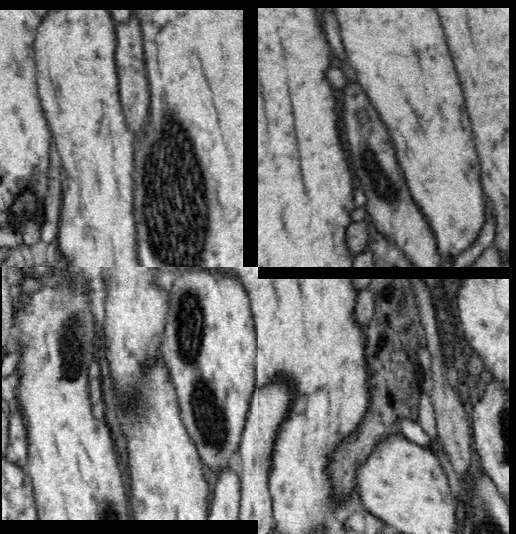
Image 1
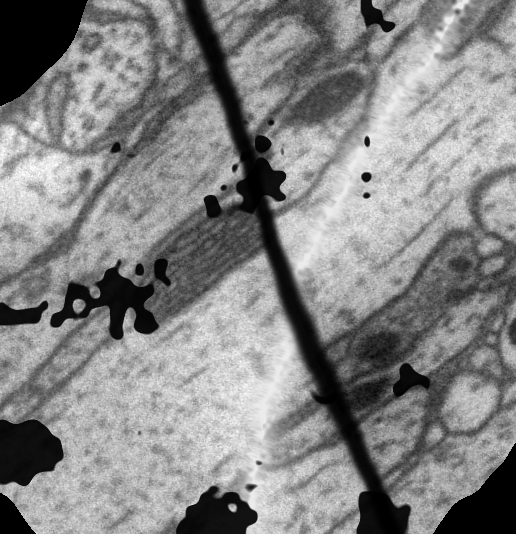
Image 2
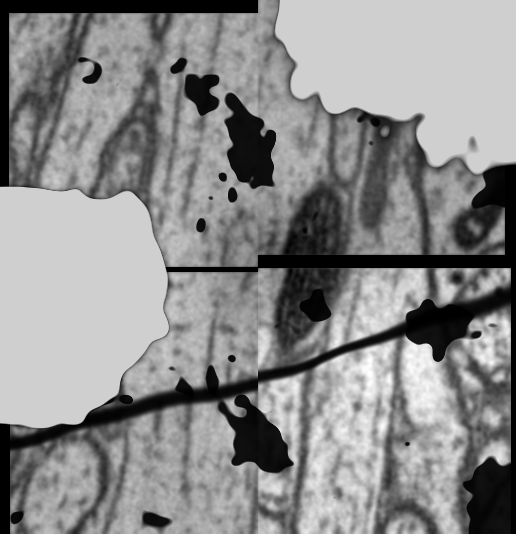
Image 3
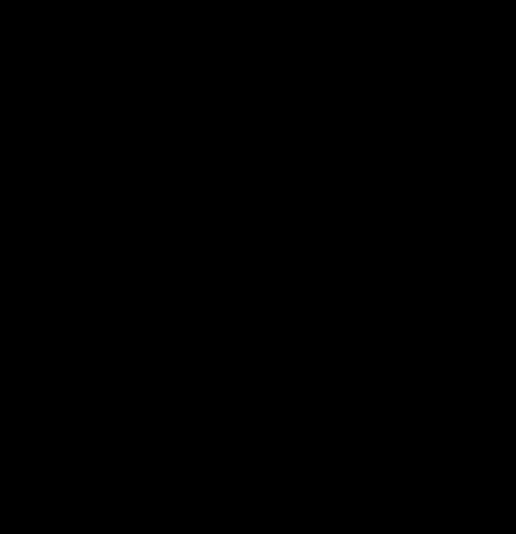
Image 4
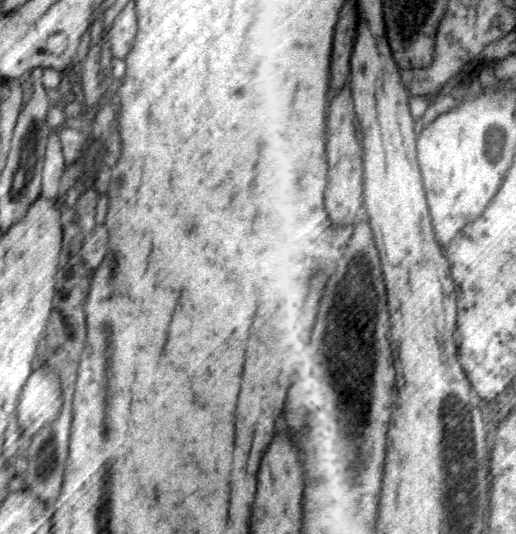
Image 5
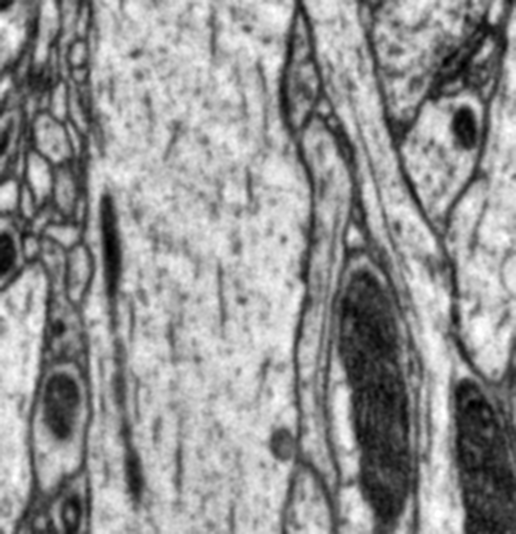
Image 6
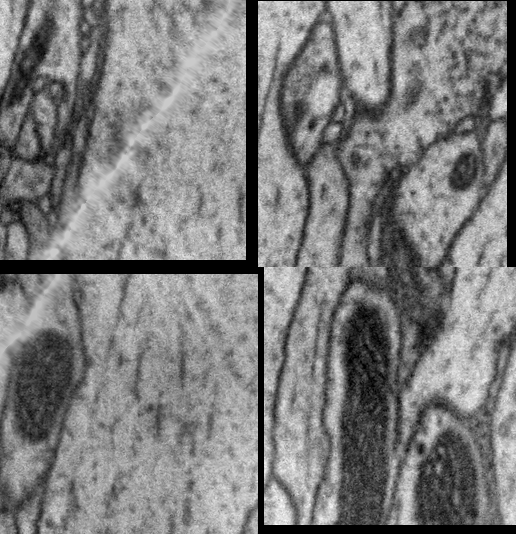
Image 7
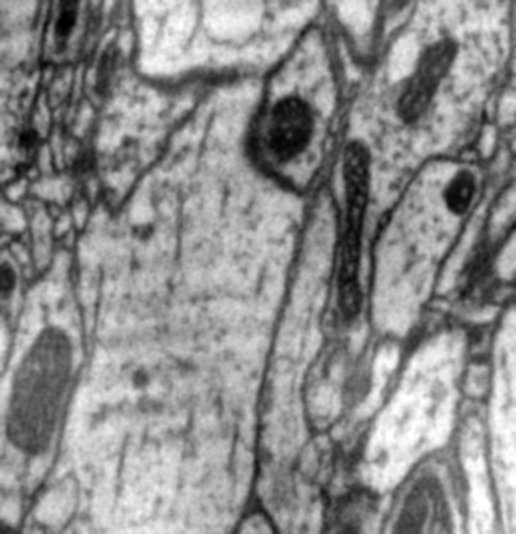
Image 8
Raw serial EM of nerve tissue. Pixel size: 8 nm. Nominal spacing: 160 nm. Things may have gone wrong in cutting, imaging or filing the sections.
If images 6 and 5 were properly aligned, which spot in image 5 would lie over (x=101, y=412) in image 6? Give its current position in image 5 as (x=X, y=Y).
(x=82, y=394)

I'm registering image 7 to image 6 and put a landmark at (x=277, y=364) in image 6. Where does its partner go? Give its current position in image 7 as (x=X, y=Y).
(x=272, y=350)

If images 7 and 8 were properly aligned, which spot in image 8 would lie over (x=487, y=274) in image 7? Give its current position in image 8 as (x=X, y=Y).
(x=477, y=290)

